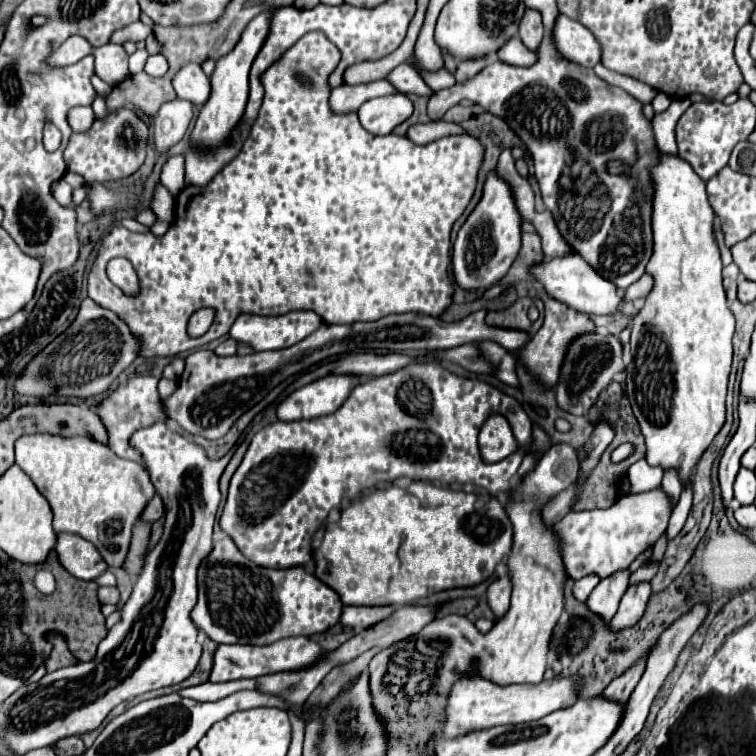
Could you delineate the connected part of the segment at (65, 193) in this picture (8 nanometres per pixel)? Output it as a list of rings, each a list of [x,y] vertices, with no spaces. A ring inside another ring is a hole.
[[[58,180],[52,186],[52,194],[62,206],[70,206],[70,198],[72,198],[72,186],[70,184],[66,184],[64,180]]]

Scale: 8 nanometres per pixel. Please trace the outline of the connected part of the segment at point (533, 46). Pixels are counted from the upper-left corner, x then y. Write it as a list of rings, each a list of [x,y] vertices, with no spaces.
[[[528,8],[524,14],[524,20],[520,22],[520,40],[528,50],[538,50],[544,38],[544,26],[542,16],[538,10]]]

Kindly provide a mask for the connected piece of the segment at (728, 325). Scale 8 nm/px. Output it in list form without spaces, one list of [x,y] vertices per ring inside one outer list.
[[[656,154],[656,164],[648,168],[652,180],[652,234],[654,252],[646,266],[654,286],[642,310],[632,320],[632,362],[626,366],[626,396],[646,438],[646,460],[652,466],[678,468],[680,480],[694,474],[702,452],[724,424],[726,384],[732,364],[734,316],[722,286],[722,260],[714,232],[714,212],[706,200],[706,184],[688,162],[676,154]]]

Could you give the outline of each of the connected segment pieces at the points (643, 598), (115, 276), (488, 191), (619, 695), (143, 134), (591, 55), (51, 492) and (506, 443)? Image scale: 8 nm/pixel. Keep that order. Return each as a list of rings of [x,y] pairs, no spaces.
[[[640,582],[640,584],[632,584],[622,600],[620,600],[620,606],[618,606],[618,612],[614,614],[612,618],[612,628],[614,630],[622,630],[622,628],[628,628],[632,624],[636,624],[640,620],[640,616],[644,614],[644,608],[646,608],[646,602],[648,602],[648,596],[650,596],[652,588],[650,588],[650,582]]]
[[[108,264],[108,278],[124,290],[128,296],[138,296],[140,294],[140,282],[130,264]]]
[[[492,172],[486,178],[482,200],[468,216],[454,242],[452,270],[456,284],[464,290],[490,288],[508,272],[518,250],[520,250],[520,214],[514,206],[510,186],[504,184],[504,180],[496,176],[496,172]]]
[[[642,656],[640,660],[636,660],[636,662],[632,664],[632,668],[628,668],[622,676],[618,676],[616,680],[612,680],[612,684],[608,684],[608,688],[606,688],[602,694],[604,694],[606,698],[626,700],[626,698],[632,694],[632,690],[636,688],[638,680],[642,678],[642,674],[644,674],[644,670],[646,670],[646,662],[648,662],[646,656]]]
[[[122,108],[120,112],[108,114],[104,120],[96,120],[94,126],[86,134],[72,134],[70,142],[68,142],[66,150],[64,150],[64,162],[66,162],[66,168],[70,172],[80,174],[86,182],[120,180],[120,178],[126,178],[126,176],[134,174],[140,168],[140,164],[144,162],[144,158],[146,158],[146,138],[148,138],[146,124],[132,110]]]
[[[558,14],[554,22],[552,40],[556,50],[574,64],[592,68],[600,62],[600,46],[592,32],[564,14]]]
[[[52,434],[22,436],[16,442],[16,464],[32,478],[36,488],[50,502],[54,512],[54,530],[58,534],[78,534],[90,540],[110,566],[124,566],[124,560],[130,550],[134,522],[156,494],[150,482],[150,474],[142,464],[116,456],[108,444],[102,444],[90,436],[62,438]]]
[[[492,414],[484,422],[480,436],[478,436],[478,444],[480,444],[480,452],[482,452],[484,462],[504,460],[504,456],[512,454],[518,448],[506,418],[500,414]]]

